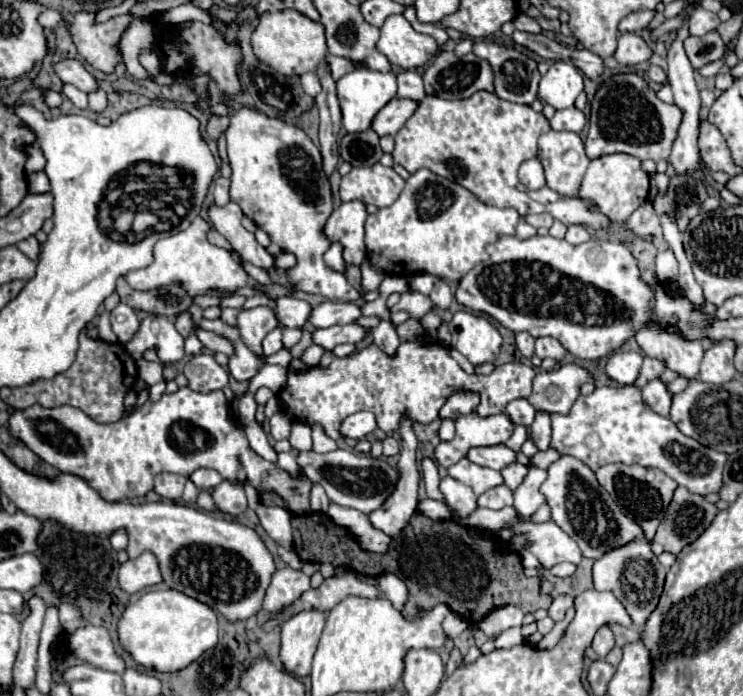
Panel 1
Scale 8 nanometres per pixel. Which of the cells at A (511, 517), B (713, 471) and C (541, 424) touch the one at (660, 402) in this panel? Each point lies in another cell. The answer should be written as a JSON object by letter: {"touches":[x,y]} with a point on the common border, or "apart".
{"A":"apart","B":{"touches":[650,407]},"C":"apart"}

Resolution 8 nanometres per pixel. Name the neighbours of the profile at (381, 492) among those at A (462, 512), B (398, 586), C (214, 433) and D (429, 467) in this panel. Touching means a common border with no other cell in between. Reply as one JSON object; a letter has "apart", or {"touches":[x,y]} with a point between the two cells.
{"A":"apart","B":"apart","C":{"touches":[307,477]},"D":"apart"}

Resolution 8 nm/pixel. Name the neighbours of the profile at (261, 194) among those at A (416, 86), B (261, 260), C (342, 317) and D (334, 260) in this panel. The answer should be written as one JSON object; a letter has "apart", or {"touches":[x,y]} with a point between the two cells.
{"A":"apart","B":{"touches":[239,206]},"C":{"touches":[339,300]},"D":{"touches":[327,264]}}

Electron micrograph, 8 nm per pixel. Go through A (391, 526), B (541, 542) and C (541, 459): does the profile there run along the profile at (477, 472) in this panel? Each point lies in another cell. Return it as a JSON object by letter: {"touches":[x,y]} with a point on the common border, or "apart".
{"A":"apart","B":"apart","C":"apart"}

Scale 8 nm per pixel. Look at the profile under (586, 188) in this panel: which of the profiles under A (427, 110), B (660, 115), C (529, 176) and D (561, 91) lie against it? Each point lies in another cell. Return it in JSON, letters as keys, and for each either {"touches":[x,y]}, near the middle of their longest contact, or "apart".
{"A":{"touches":[605,214]},"B":{"touches":[618,153]},"C":"apart","D":"apart"}

